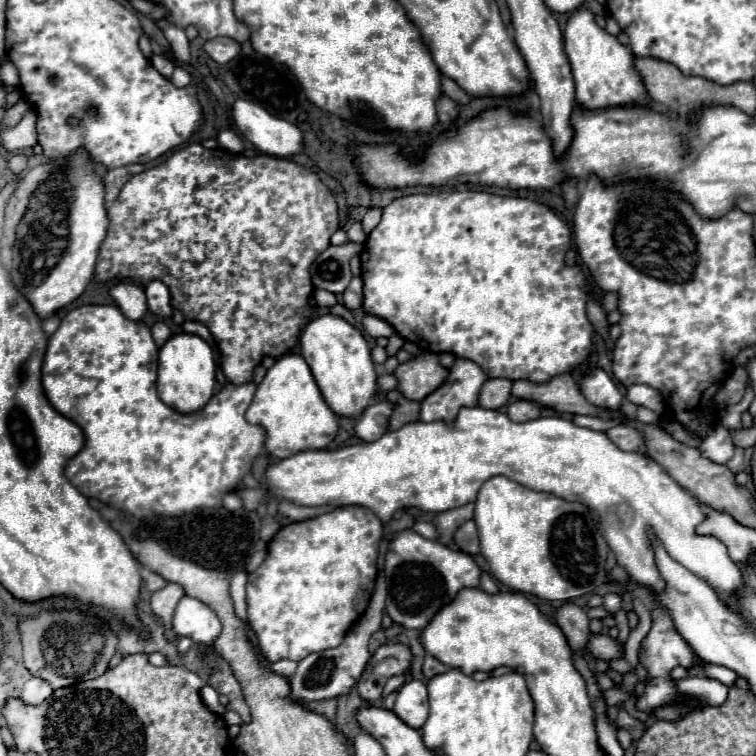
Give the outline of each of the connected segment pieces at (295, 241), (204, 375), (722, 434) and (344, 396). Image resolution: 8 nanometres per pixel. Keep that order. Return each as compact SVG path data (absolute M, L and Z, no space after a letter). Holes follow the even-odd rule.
M190 143L175 151L160 166L144 170L144 172L136 174L134 178L130 178L130 182L122 188L118 200L108 208L110 226L108 226L106 240L102 242L102 248L100 248L96 274L106 268L114 278L134 278L134 282L142 284L142 286L150 280L164 282L172 294L174 308L182 310L186 320L200 320L214 336L214 342L216 342L220 356L222 356L222 370L226 374L226 380L230 380L234 384L244 384L244 382L252 380L252 370L254 370L254 366L260 364L264 354L278 358L278 356L290 352L298 342L298 334L300 334L302 326L310 320L312 310L308 308L308 298L314 290L312 280L310 280L310 266L316 260L316 256L330 246L330 236L338 230L338 206L336 206L332 194L328 192L328 188L320 182L320 178L312 170L298 166L296 162L266 156L266 154L262 154L262 156L236 156L236 158L230 156L230 160L224 160L218 154L220 154L218 150L212 154L212 152L206 152L199 143ZM222 170L230 170L230 174L234 176L232 180L236 180L236 182L232 182L232 180L216 182L216 176Z
M174 334L166 340L166 344L160 348L158 354L158 396L164 404L170 408L188 414L200 410L214 394L214 384L216 384L216 364L214 364L214 354L212 348L206 340L202 340L196 334Z
M716 426L698 446L702 456L716 464L726 464L734 454L734 444L730 438L730 432L724 426Z
M340 316L312 318L300 334L300 354L308 362L326 404L342 416L358 416L376 396L376 370L362 332Z

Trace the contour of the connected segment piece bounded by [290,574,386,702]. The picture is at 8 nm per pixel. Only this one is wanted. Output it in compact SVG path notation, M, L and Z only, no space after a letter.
M380 574L378 580L376 580L376 590L372 594L370 606L368 606L366 614L356 622L354 632L348 632L340 646L324 650L324 652L318 652L318 654L310 654L310 656L306 656L304 660L298 662L296 674L290 678L290 696L294 700L298 700L298 702L330 700L330 698L344 696L344 694L350 692L350 688L358 682L366 662L370 660L368 640L380 628L378 612L382 612L382 602L384 600L386 600L386 584L384 584L384 574Z

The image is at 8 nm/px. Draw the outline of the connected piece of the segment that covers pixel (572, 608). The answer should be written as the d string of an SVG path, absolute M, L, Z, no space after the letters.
M564 602L558 612L556 612L556 622L562 628L568 644L576 650L584 650L588 636L590 636L590 628L588 628L588 616L586 612L576 606L574 602Z

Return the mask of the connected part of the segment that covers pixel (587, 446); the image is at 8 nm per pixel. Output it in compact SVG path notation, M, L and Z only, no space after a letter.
M480 406L460 408L456 420L452 424L438 422L408 422L394 432L386 432L376 442L360 442L336 450L306 450L298 452L290 458L284 458L266 470L266 482L272 488L278 500L290 500L300 506L364 506L370 508L382 522L390 520L392 514L400 508L416 506L424 512L444 512L450 508L464 506L476 500L480 486L492 476L506 476L526 488L534 488L536 492L550 492L558 498L584 504L594 518L602 520L606 514L606 542L614 550L620 566L626 568L628 576L640 584L652 586L656 590L664 588L660 572L654 564L654 552L650 540L646 536L646 526L656 530L656 536L666 546L668 554L676 558L682 566L686 566L696 576L704 578L714 590L724 598L728 606L734 610L736 598L732 592L742 586L742 574L738 564L734 564L728 556L726 546L712 536L698 536L696 526L704 520L702 508L690 492L678 486L666 470L654 460L646 458L640 452L624 452L604 432L594 432L588 428L576 426L572 420L552 416L538 418L524 424L512 422L500 410L486 410Z

